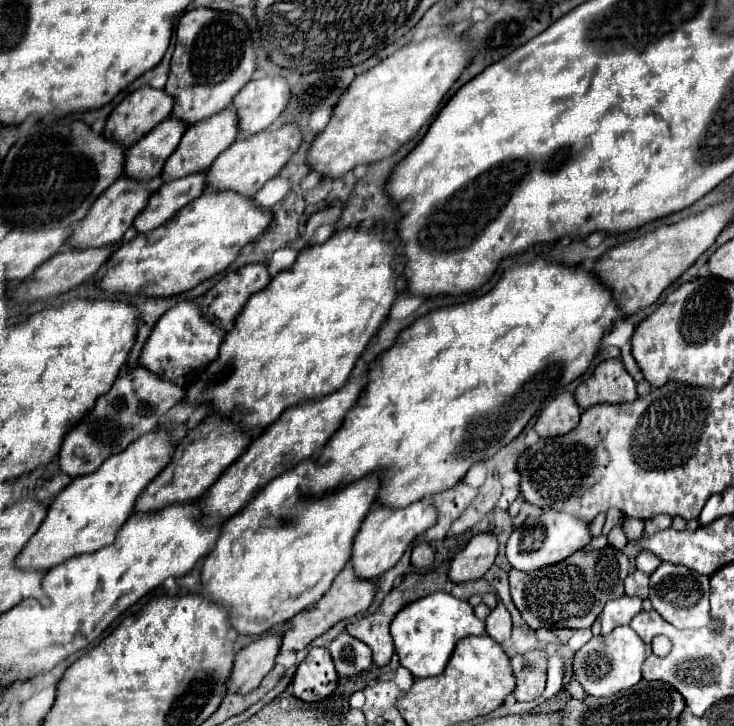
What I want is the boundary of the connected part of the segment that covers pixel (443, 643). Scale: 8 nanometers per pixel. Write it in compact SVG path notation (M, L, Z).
M438 591L402 607L402 611L398 611L390 623L390 635L394 639L402 667L406 667L414 677L434 677L444 671L454 645L462 637L484 635L484 621L474 615L474 609L468 601Z

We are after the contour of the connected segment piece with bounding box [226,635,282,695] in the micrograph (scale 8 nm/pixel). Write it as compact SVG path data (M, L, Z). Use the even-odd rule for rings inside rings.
M262 635L260 639L244 647L234 659L226 689L240 695L258 689L260 681L274 667L274 657L280 651L280 641L282 639L278 635Z

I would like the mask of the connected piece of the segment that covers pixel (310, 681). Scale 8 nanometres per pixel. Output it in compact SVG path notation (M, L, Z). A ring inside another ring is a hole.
M312 647L306 659L298 665L292 689L294 695L306 703L324 701L336 691L338 673L334 669L330 651L324 647Z

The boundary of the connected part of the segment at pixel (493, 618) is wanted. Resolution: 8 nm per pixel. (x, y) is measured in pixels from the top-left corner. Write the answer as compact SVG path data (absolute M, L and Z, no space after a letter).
M498 601L498 605L486 617L486 635L498 643L504 643L506 639L510 639L510 631L512 631L510 611Z

